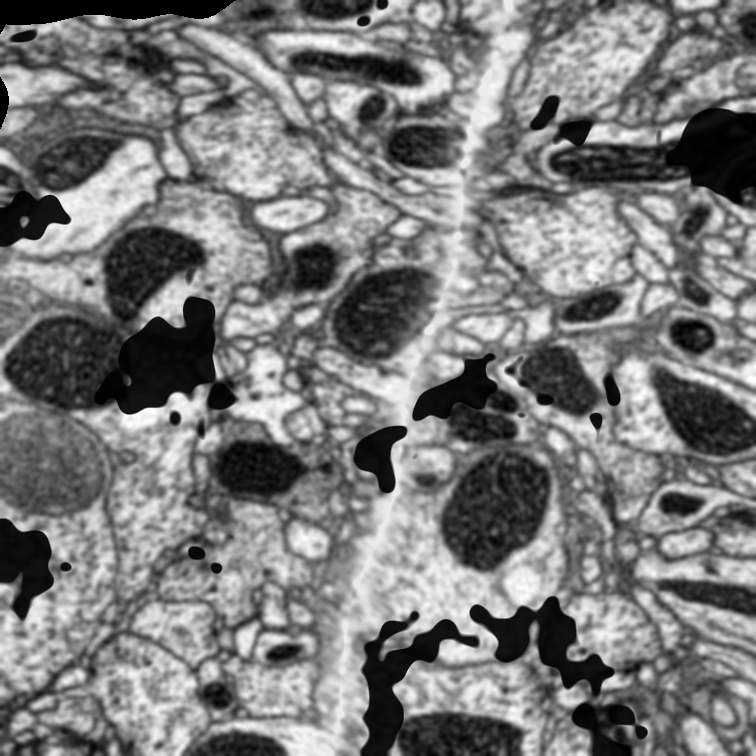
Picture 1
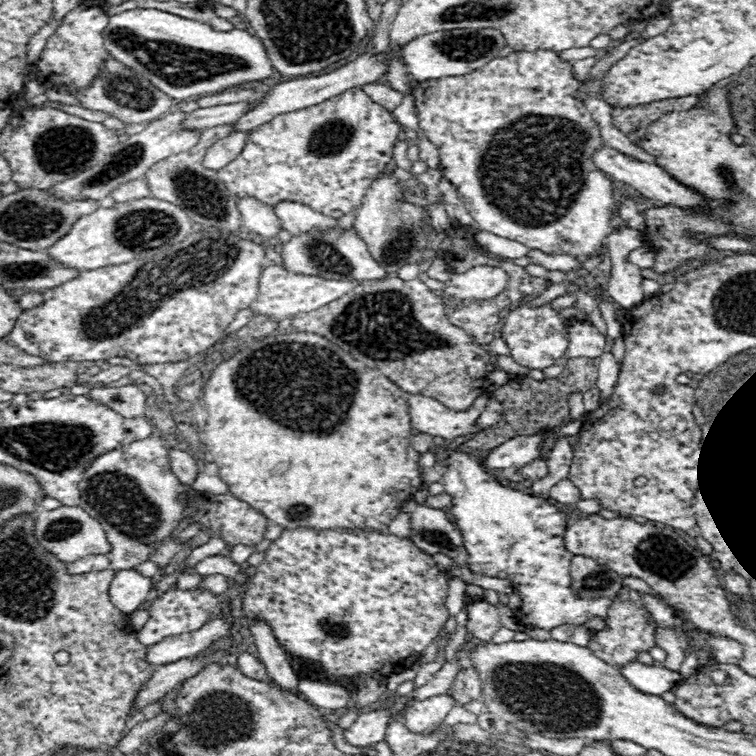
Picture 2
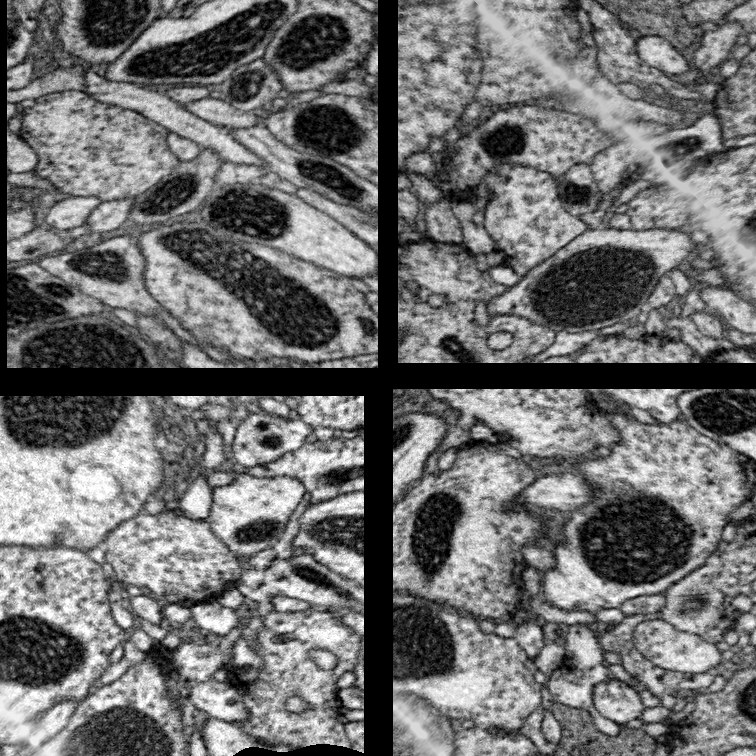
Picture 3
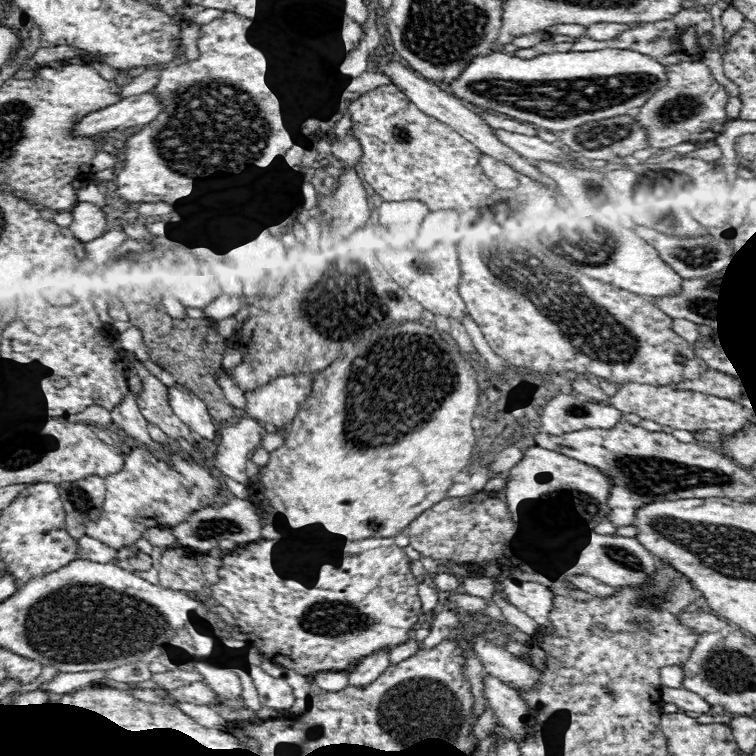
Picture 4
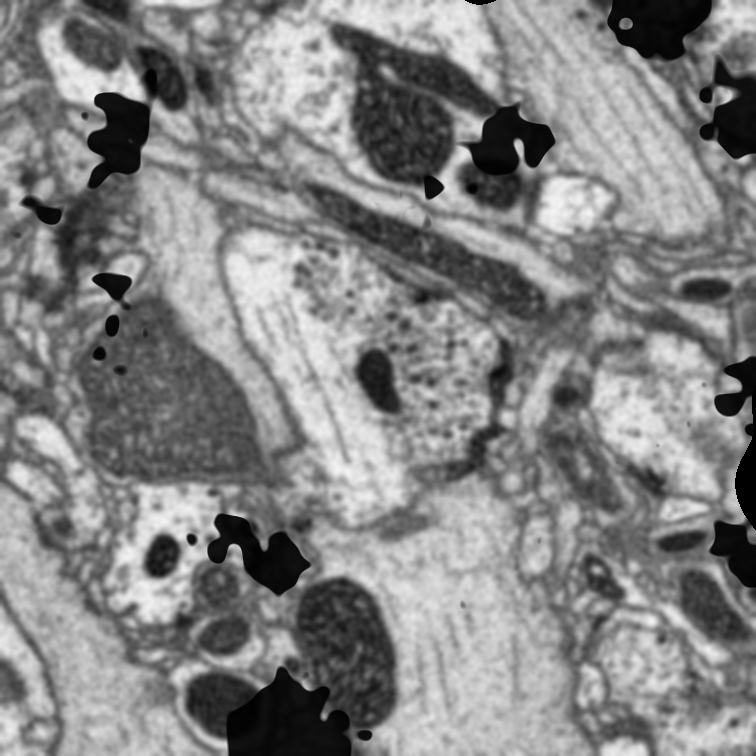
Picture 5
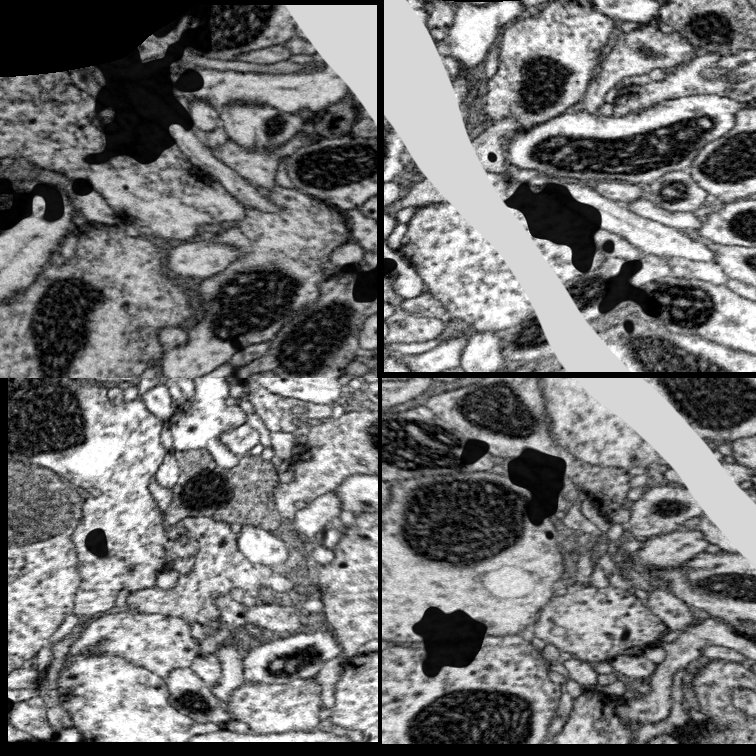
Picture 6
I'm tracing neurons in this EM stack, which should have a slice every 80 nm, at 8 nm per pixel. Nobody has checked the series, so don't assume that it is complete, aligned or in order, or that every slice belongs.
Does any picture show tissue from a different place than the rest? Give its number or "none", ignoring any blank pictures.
5

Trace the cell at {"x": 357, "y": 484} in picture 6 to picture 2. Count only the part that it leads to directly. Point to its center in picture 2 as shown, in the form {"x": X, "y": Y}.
{"x": 428, "y": 416}

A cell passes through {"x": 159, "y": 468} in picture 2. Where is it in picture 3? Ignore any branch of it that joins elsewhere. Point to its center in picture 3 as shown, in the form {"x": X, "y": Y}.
{"x": 252, "y": 516}

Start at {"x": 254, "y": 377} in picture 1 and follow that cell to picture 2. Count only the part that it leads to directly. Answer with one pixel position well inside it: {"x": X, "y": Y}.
{"x": 584, "y": 341}

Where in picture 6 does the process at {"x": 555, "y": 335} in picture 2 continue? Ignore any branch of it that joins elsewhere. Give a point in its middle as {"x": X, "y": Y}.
{"x": 241, "y": 439}

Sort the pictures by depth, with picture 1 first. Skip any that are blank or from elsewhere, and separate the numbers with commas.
1, 6, 3, 4, 2

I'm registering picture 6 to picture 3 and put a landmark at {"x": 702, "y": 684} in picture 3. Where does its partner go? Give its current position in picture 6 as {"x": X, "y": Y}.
{"x": 315, "y": 410}

